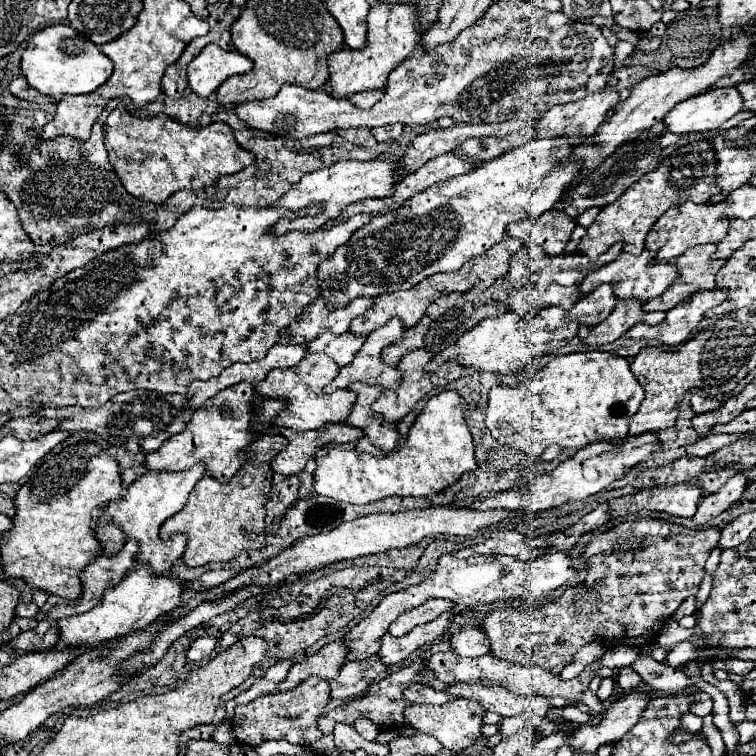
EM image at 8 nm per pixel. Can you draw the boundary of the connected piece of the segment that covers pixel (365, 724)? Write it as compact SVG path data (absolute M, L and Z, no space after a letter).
M360 719L354 729L366 739L366 741L376 741L378 733L380 733L380 727L374 727L374 723L370 723L370 719Z

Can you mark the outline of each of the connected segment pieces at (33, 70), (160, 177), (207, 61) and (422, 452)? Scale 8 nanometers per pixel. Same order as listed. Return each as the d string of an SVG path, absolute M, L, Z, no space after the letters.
M48 25L34 33L28 47L22 53L22 73L28 85L42 95L62 99L64 95L84 95L98 89L112 73L110 57L106 57L86 35L78 33L70 25Z
M118 105L104 123L104 145L108 149L108 159L118 173L124 189L132 193L136 199L152 201L152 203L164 203L174 191L180 189L202 189L206 185L214 185L214 181L220 175L232 175L240 169L254 163L254 155L250 151L244 151L226 123L210 123L204 127L192 127L186 123L180 123L164 113L158 113L154 117L136 117L132 115L126 105Z
M210 43L188 65L188 85L198 97L212 95L228 77L246 73L252 69L252 61L240 51L224 51Z
M440 391L434 395L424 411L414 421L412 429L400 451L390 451L386 455L370 455L360 451L344 451L340 447L330 449L328 455L320 457L318 469L314 473L314 489L318 495L332 497L344 503L372 503L392 495L412 495L426 497L434 495L452 483L456 483L464 473L476 469L472 433L464 421L464 397L458 391Z

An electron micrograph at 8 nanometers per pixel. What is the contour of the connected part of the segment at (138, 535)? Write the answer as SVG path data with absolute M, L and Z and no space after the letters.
M196 463L194 467L190 467L182 473L180 471L148 471L146 475L138 477L126 489L124 497L116 503L114 511L104 513L100 521L112 519L112 523L116 523L128 537L138 539L140 541L138 561L148 563L156 575L162 575L162 573L170 571L170 567L174 565L176 559L182 557L188 539L182 533L174 533L170 539L164 541L164 539L160 539L160 527L168 517L172 517L186 505L190 491L198 483L198 479L202 479L202 475L204 475L204 463Z

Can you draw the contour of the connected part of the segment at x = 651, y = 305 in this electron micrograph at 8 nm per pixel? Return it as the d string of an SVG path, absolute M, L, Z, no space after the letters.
M696 245L676 259L680 277L660 295L646 301L644 311L668 311L688 299L696 291L714 289L716 273L726 263L724 259L712 259L716 245Z

